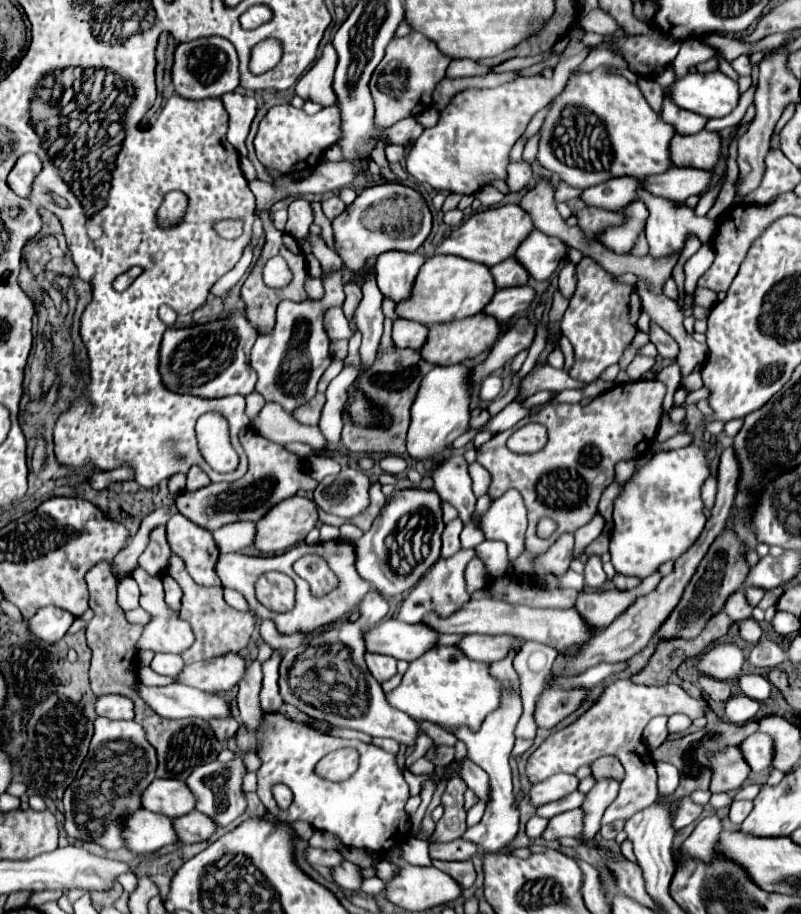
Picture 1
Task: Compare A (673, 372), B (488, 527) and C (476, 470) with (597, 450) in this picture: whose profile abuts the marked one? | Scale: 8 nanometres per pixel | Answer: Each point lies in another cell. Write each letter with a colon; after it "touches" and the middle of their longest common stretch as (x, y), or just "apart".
A: touches (665, 392)
B: touches (525, 507)
C: touches (487, 471)

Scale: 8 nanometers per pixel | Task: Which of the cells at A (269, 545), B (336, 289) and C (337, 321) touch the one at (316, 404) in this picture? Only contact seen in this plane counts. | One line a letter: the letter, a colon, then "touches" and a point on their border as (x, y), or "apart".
A: apart
B: touches (305, 403)
C: apart

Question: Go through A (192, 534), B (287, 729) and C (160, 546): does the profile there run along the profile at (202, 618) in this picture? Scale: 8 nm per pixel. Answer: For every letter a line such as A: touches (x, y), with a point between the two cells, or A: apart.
A: touches (191, 575)
B: apart
C: touches (168, 564)

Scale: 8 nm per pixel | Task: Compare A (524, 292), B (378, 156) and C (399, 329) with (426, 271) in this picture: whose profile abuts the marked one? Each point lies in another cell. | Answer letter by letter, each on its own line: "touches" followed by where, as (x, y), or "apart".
A: touches (490, 301)
B: apart
C: touches (414, 321)

